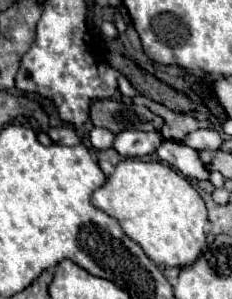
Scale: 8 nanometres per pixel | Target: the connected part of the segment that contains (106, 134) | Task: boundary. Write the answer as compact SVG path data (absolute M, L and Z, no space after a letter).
M94 127L90 131L90 141L96 149L110 149L112 143L114 143L114 135L108 131L108 129L102 129L102 127Z

